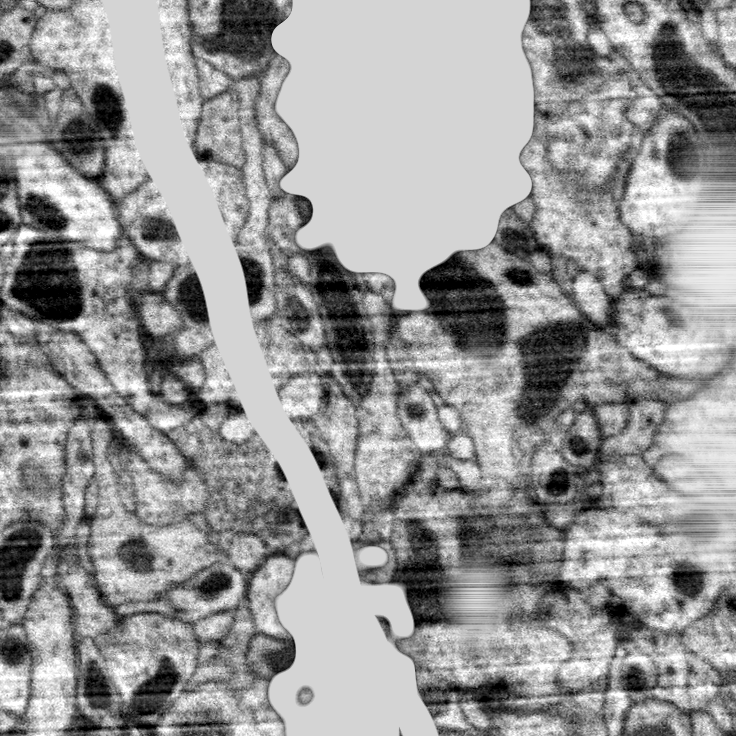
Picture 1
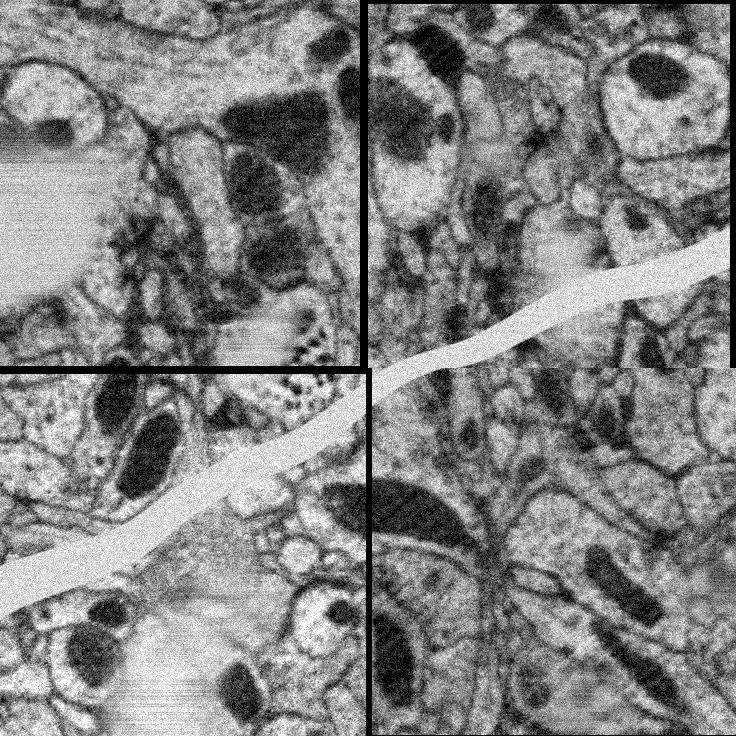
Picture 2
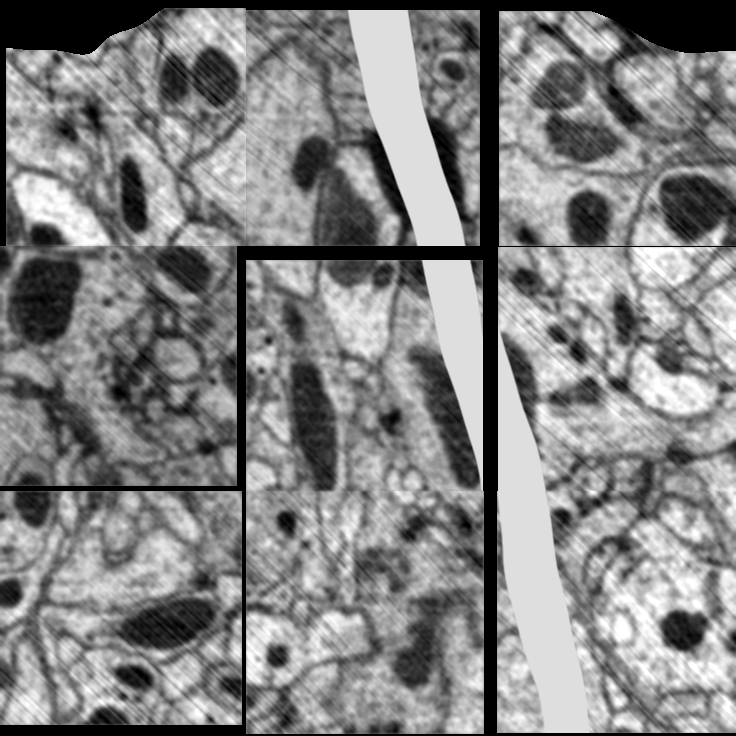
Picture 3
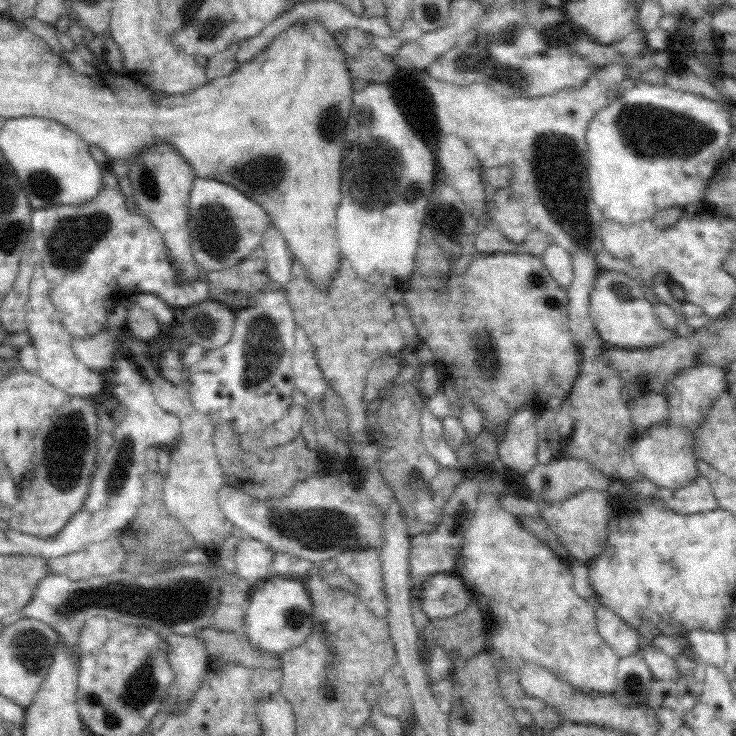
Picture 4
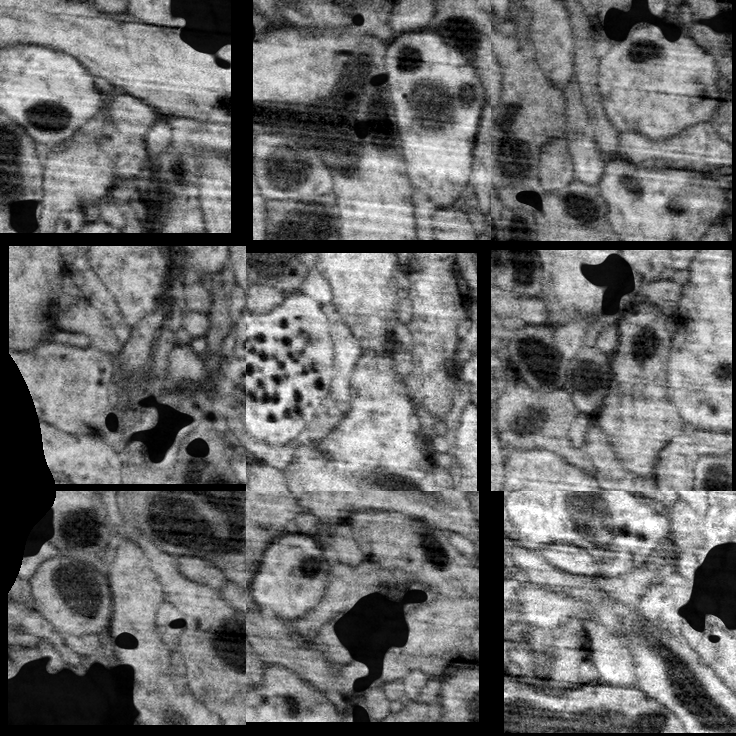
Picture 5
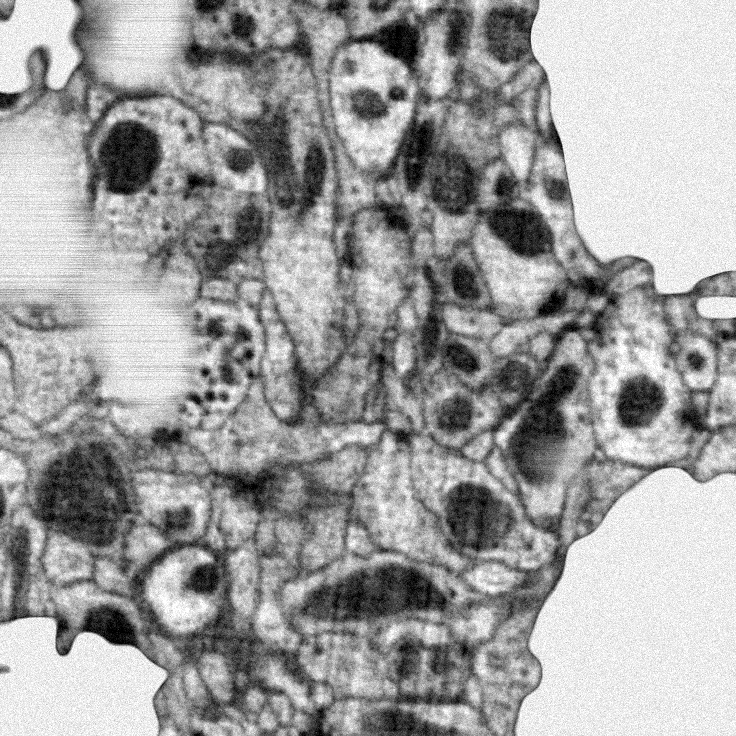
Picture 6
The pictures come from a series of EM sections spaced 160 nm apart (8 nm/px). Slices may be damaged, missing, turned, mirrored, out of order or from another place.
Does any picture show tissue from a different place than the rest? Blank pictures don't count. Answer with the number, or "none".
none

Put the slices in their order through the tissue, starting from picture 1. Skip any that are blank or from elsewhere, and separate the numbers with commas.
1, 3, 4, 2, 5, 6

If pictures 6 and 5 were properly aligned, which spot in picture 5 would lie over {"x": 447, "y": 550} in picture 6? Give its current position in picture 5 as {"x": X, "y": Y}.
{"x": 559, "y": 536}

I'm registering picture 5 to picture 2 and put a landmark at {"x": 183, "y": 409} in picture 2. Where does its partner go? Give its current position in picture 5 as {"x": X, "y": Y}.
{"x": 197, "y": 384}

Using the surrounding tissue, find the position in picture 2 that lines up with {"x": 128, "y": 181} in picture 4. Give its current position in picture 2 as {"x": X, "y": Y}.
{"x": 151, "y": 133}

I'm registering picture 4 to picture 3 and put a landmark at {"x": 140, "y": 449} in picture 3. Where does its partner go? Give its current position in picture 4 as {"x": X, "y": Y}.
{"x": 168, "y": 410}

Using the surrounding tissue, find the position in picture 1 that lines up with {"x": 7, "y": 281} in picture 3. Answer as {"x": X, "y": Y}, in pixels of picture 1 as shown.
{"x": 7, "y": 256}

